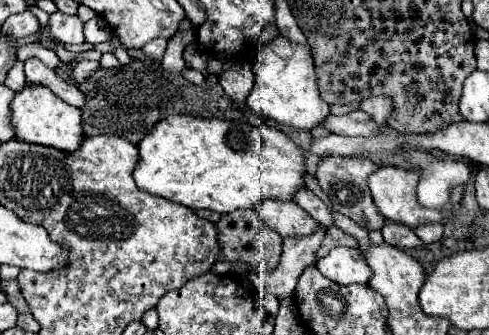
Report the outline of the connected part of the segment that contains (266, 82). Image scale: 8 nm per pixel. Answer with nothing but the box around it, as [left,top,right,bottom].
[246,36,330,130]

